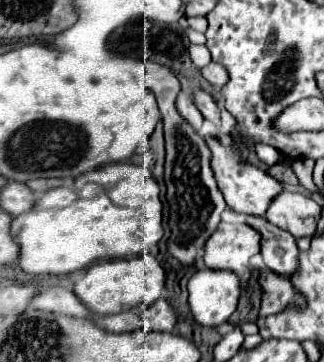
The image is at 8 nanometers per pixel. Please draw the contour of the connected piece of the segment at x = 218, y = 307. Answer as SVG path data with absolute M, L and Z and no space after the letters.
M200 268L188 282L188 302L200 326L220 326L236 310L242 294L234 272Z

